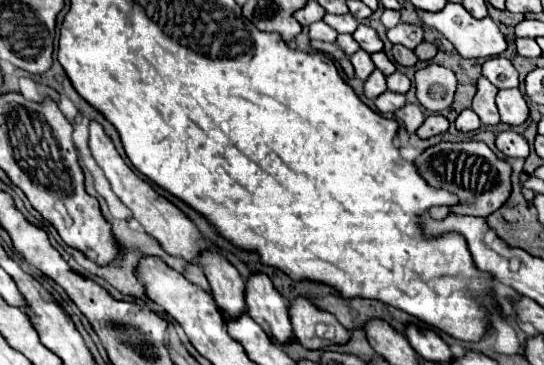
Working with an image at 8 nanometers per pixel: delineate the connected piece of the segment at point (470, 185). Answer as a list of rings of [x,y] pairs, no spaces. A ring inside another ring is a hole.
[[[474,140],[458,142],[458,144],[440,142],[440,144],[428,148],[414,162],[430,186],[444,188],[460,198],[460,204],[454,206],[454,212],[450,212],[450,206],[432,208],[428,214],[434,220],[444,220],[448,214],[460,214],[460,216],[468,214],[468,216],[488,218],[510,198],[512,166],[508,162],[500,160],[484,142],[474,142]]]

